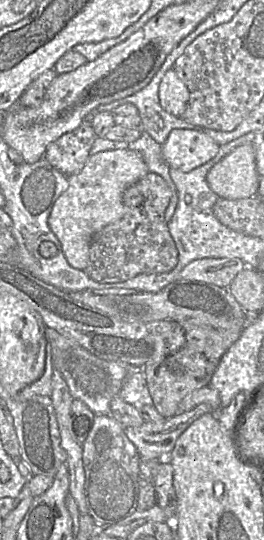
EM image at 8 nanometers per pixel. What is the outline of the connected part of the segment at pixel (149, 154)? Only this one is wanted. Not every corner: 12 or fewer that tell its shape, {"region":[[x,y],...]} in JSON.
{"region":[[148,133],[128,143],[142,155],[149,172],[161,176],[172,196],[164,215],[168,223],[178,204],[178,193],[163,158],[162,146]]}

